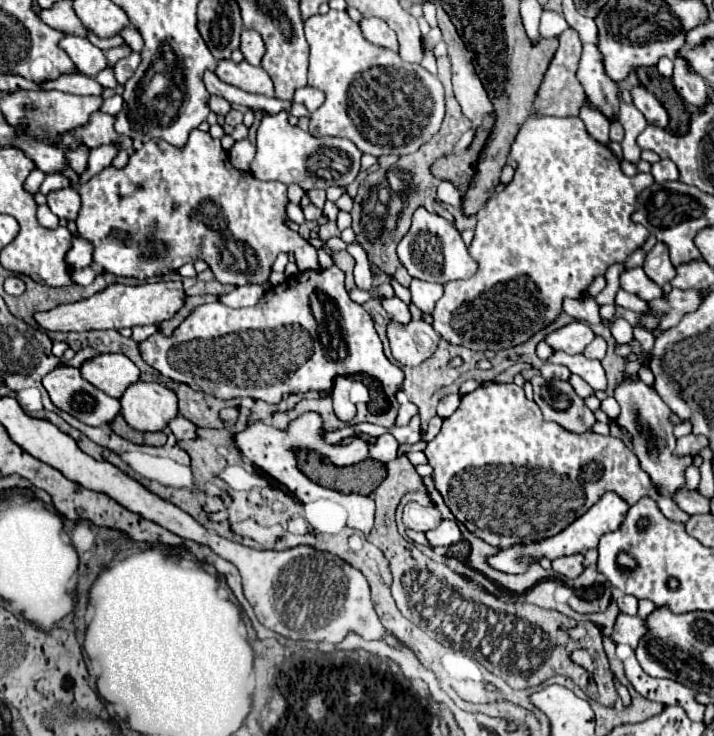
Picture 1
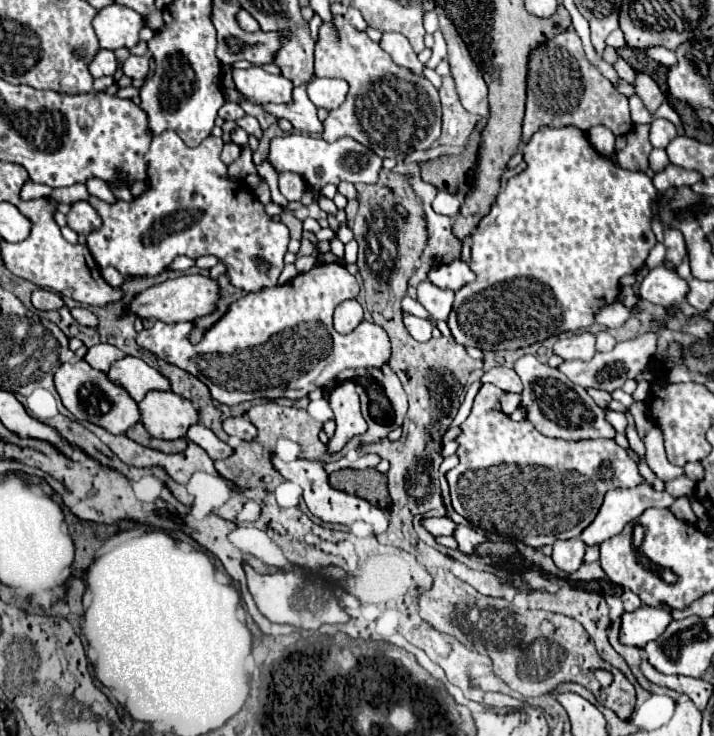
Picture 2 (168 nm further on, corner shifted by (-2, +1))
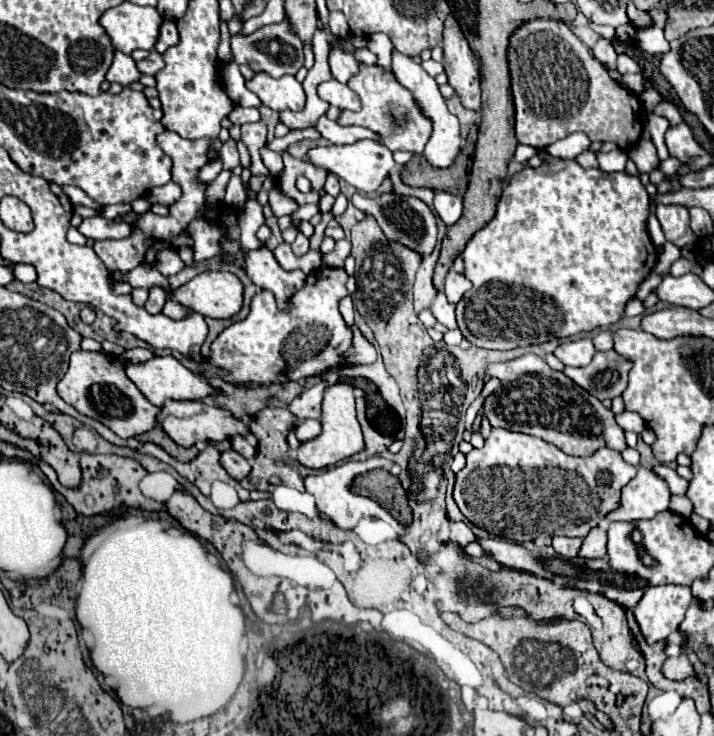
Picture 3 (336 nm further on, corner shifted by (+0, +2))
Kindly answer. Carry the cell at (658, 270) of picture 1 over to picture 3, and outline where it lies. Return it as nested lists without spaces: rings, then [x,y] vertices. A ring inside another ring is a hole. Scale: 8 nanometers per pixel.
[[[657,206],[655,216],[659,218],[663,234],[671,244],[683,248],[685,244],[695,242],[697,236],[689,228],[689,210],[685,206]]]

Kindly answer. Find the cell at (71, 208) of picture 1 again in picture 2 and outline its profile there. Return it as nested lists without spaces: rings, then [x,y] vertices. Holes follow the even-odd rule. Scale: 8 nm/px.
[[[77,201],[77,203],[73,203],[71,205],[71,211],[69,211],[69,215],[67,215],[67,225],[73,229],[73,231],[77,231],[77,233],[81,233],[81,235],[87,235],[87,233],[91,233],[91,231],[95,231],[95,229],[99,229],[101,227],[101,217],[97,215],[97,211],[87,203],[87,201]]]

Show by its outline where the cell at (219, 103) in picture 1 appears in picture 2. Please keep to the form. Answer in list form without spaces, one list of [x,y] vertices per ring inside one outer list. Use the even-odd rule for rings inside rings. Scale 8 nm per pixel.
[[[225,103],[223,109],[219,109],[219,117],[229,119],[229,121],[237,121],[237,119],[245,117],[245,111],[241,109],[239,103]]]

